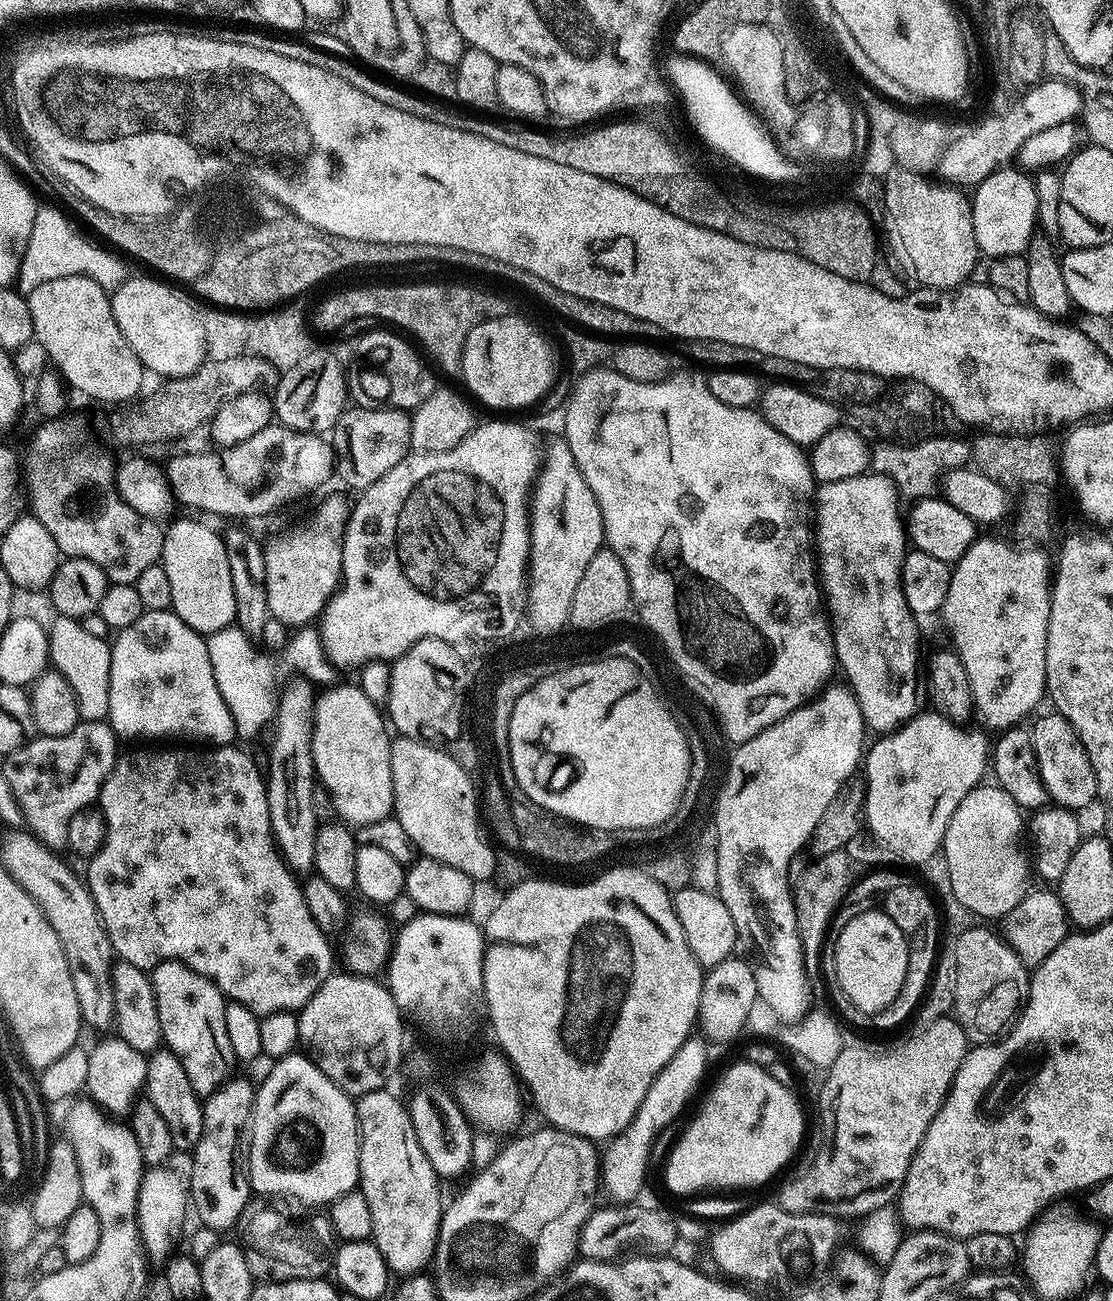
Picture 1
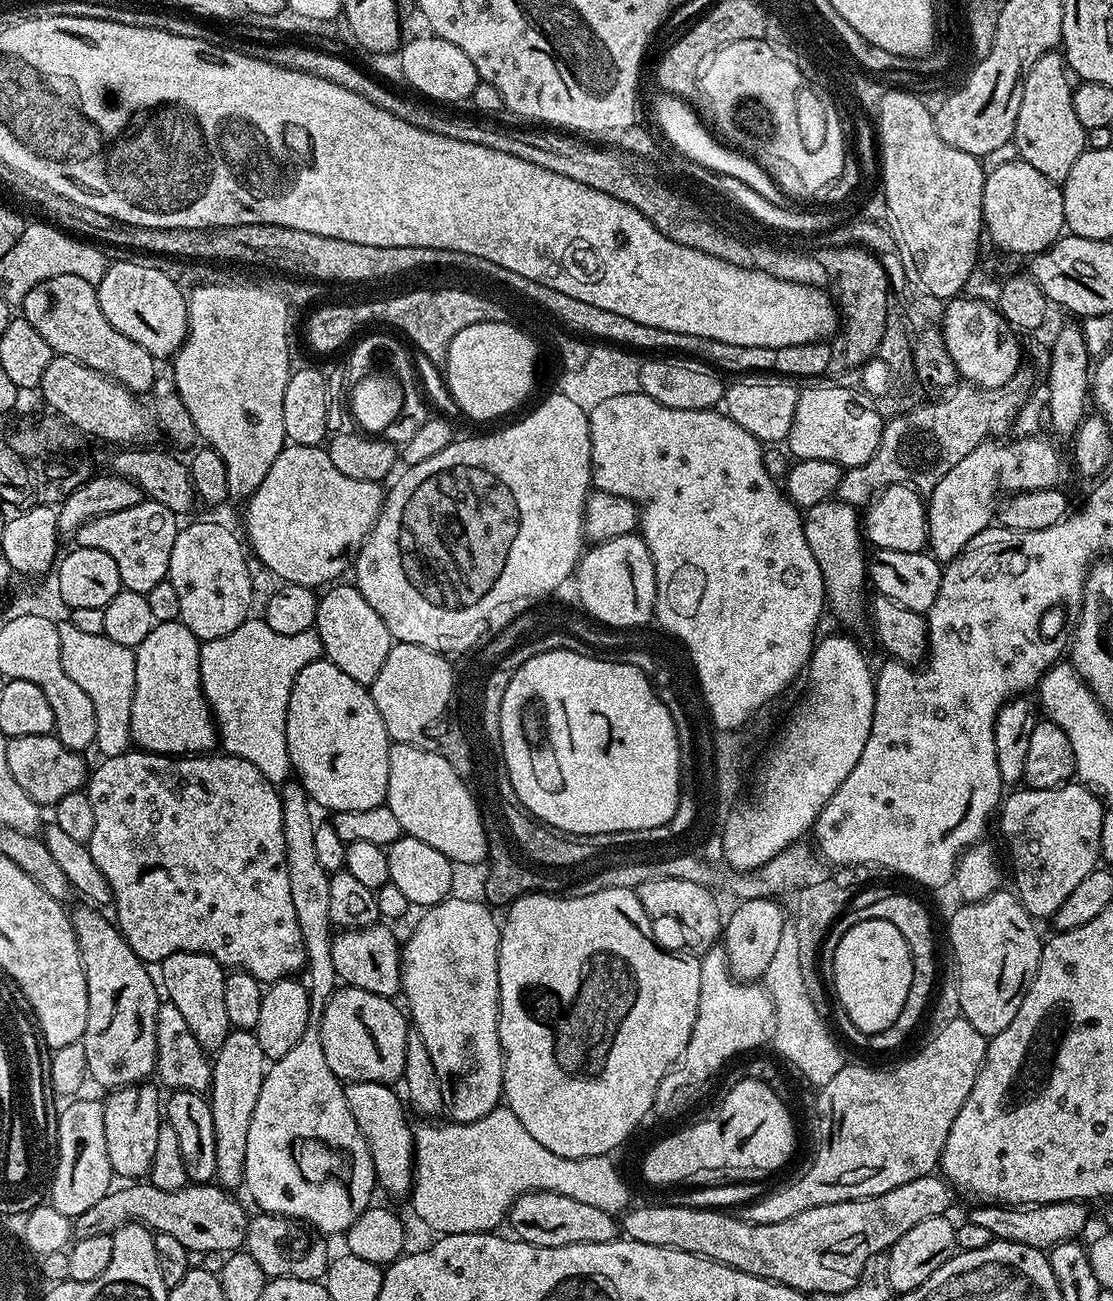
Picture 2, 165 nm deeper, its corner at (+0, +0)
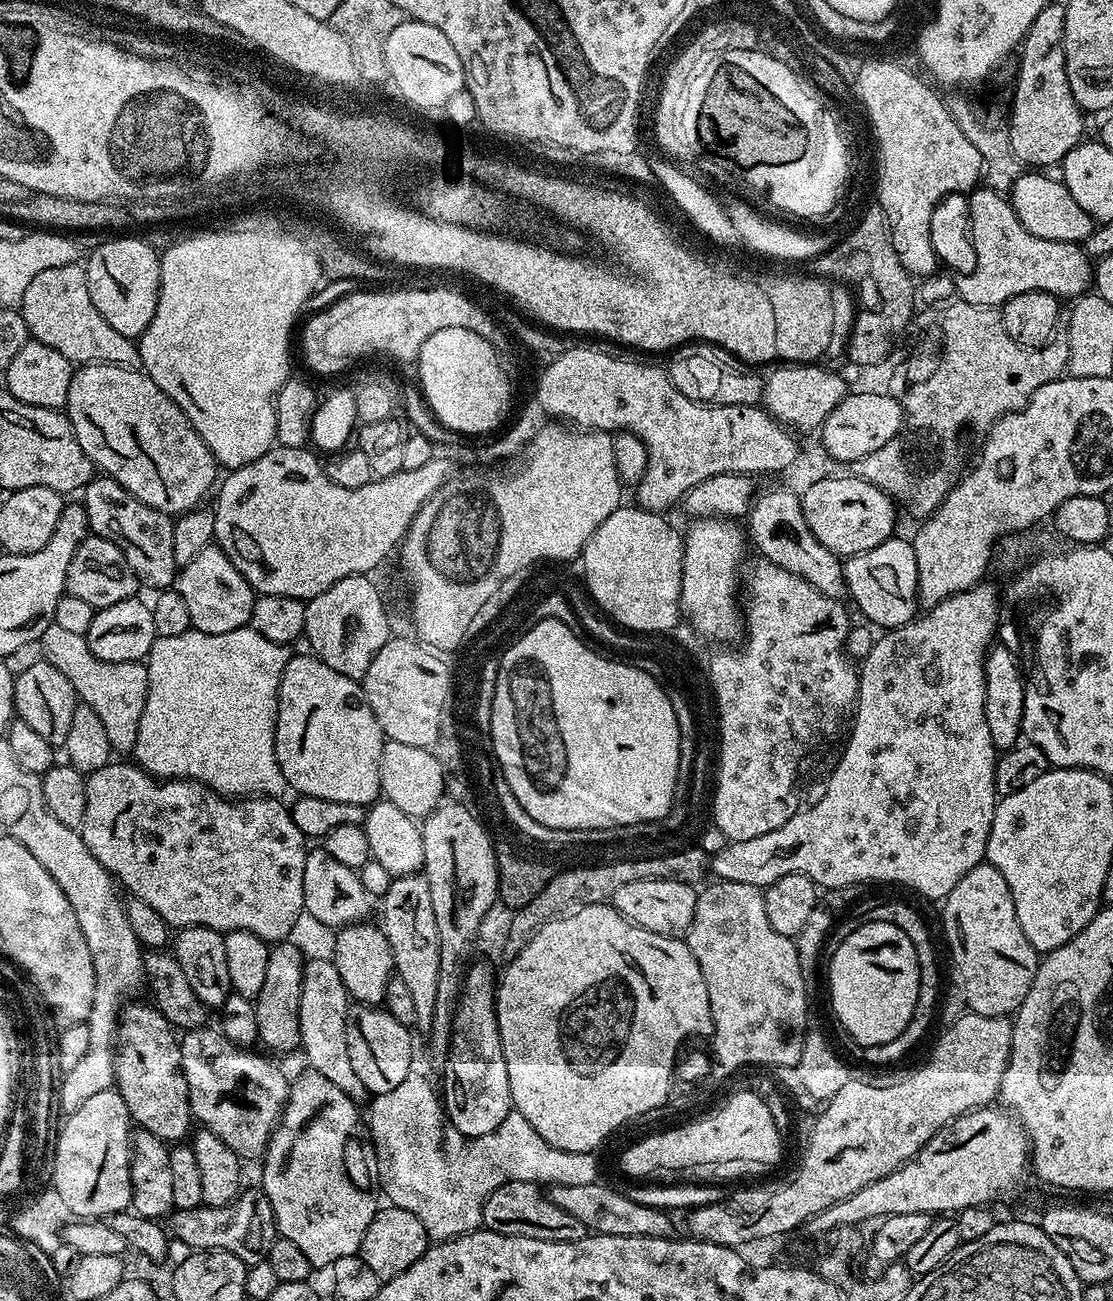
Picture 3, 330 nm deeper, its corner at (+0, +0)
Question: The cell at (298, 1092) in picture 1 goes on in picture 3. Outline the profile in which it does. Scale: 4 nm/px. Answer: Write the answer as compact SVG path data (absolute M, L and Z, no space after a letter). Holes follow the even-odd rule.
M304 1070L297 1080L291 1081L280 1123L272 1131L268 1148L262 1157L262 1191L272 1207L277 1233L283 1239L294 1242L294 1246L298 1246L298 1250L306 1254L316 1270L327 1269L338 1262L338 1258L357 1255L366 1234L366 1226L370 1226L378 1210L376 1192L378 1196L380 1175L376 1151L368 1134L365 1117L361 1109L359 1112L356 1108L359 1108L357 1101L342 1094L342 1090L334 1086L334 1082L322 1078L322 1074Z

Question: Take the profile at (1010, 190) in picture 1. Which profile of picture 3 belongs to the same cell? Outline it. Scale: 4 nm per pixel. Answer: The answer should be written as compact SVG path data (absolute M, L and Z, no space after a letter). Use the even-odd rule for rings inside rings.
M1040 170L1021 171L1010 189L1014 214L1018 214L1018 222L1022 222L1022 226L1038 238L1080 244L1091 234L1094 221L1086 210L1082 210L1082 206L1078 206L1078 202L1074 202L1074 194L1070 194L1063 179L1056 177L1055 180L1048 175L1052 174Z

